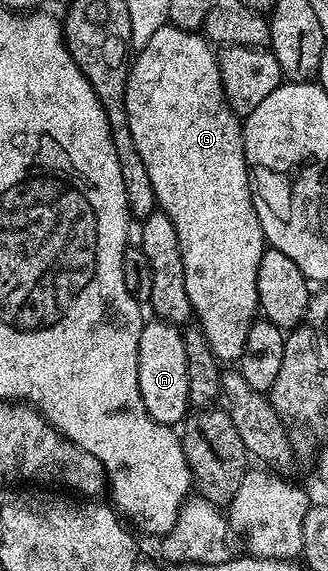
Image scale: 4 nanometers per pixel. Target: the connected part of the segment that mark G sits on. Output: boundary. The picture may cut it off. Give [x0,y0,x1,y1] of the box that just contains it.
[126,24,268,364]

